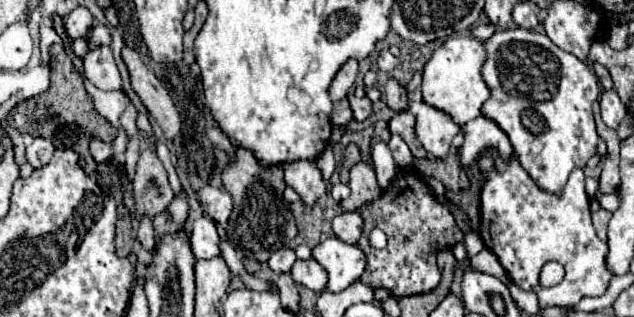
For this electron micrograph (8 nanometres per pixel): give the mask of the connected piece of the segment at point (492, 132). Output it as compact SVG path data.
M479 115L477 119L469 121L463 127L463 131L465 131L465 141L459 149L463 169L469 169L469 165L475 163L485 149L493 149L503 159L509 159L513 153L511 141L507 139L505 131L485 115Z

